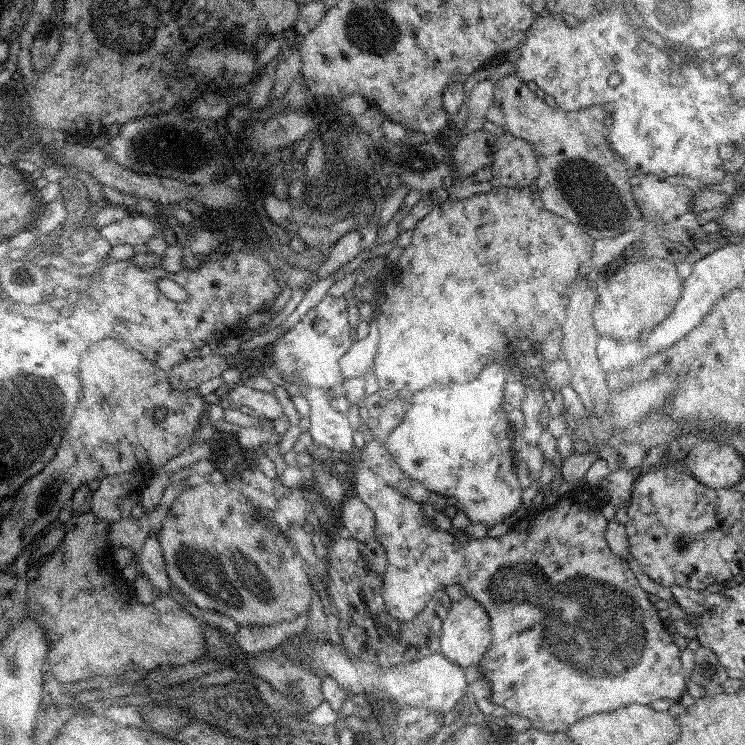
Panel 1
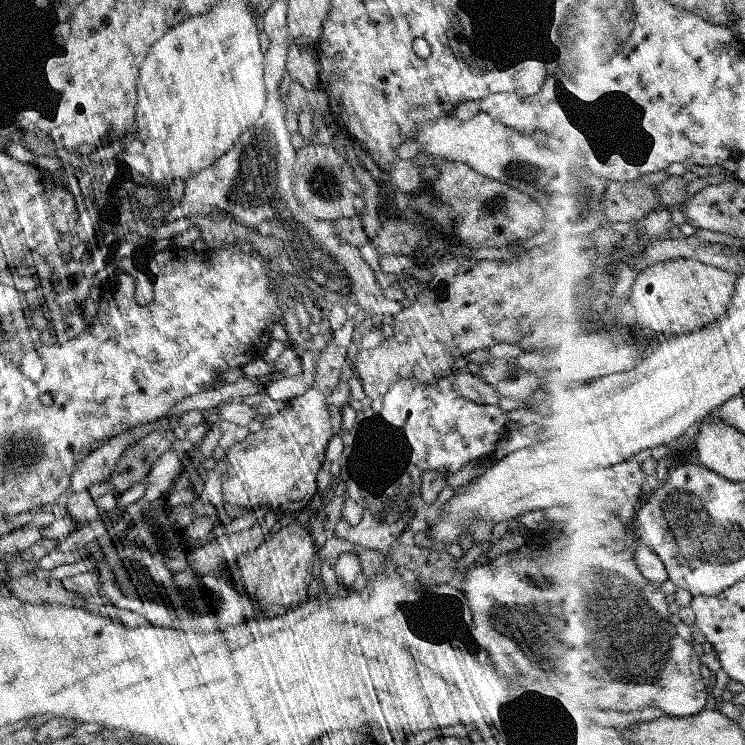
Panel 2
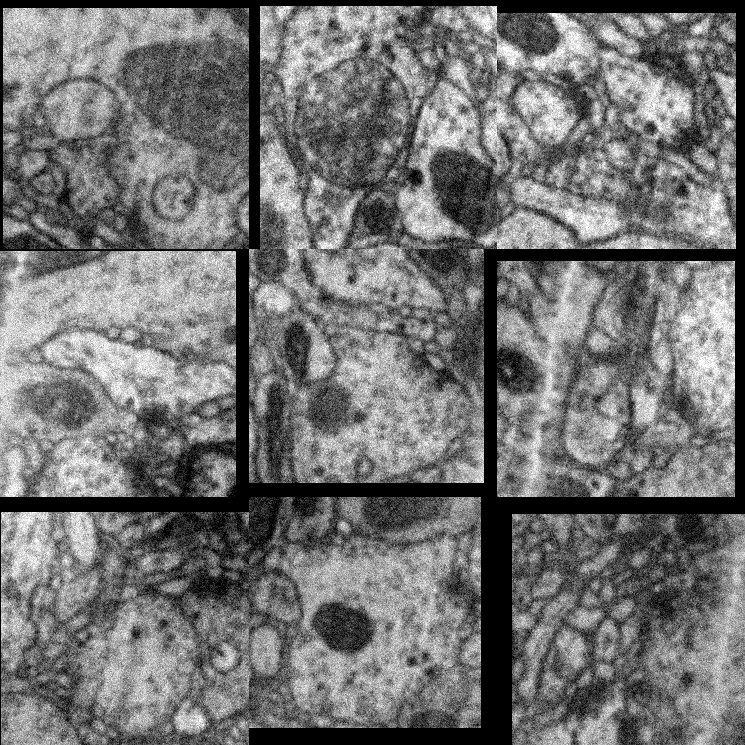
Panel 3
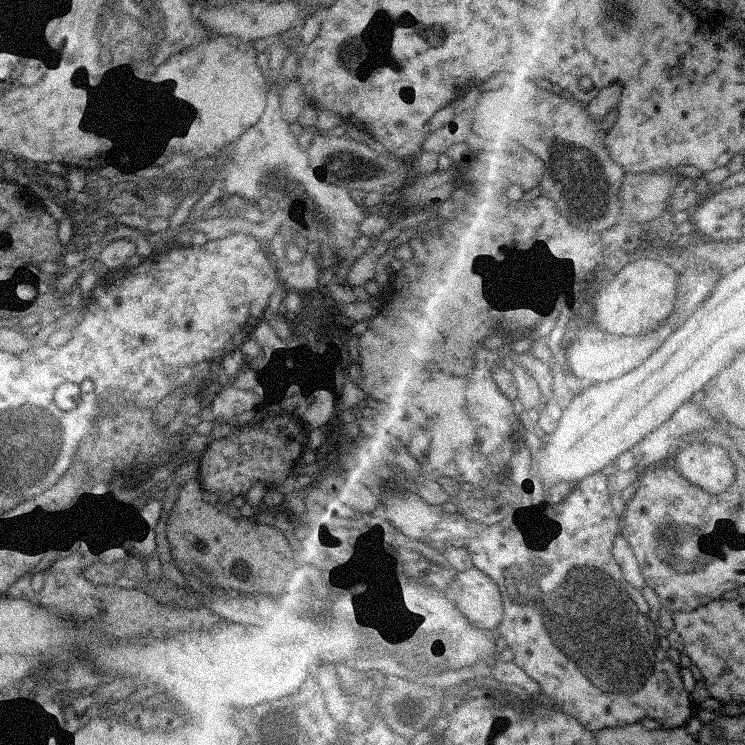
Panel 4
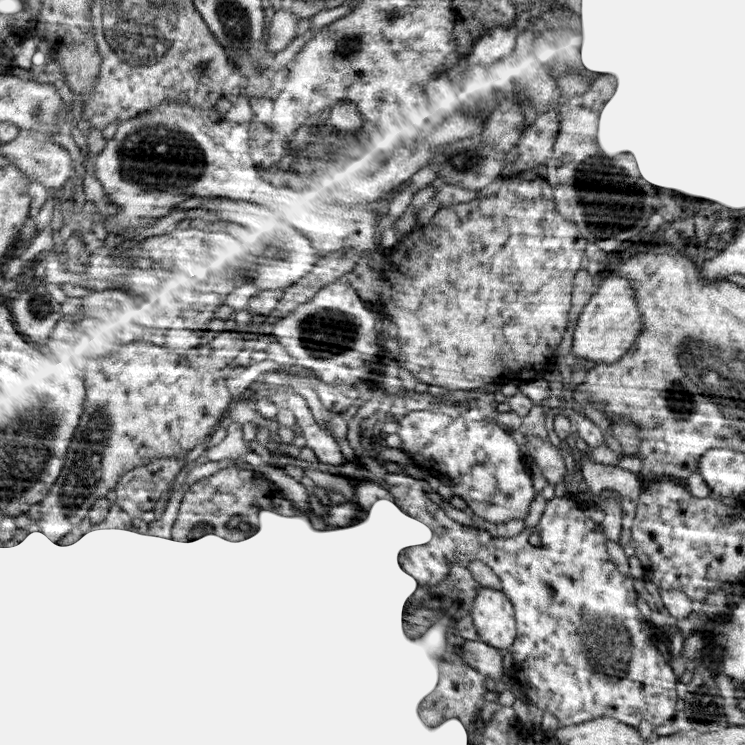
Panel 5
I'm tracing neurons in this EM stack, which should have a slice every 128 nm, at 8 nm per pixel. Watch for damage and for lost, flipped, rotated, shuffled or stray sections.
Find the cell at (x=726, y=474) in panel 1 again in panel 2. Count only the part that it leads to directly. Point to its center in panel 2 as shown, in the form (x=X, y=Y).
(x=733, y=455)

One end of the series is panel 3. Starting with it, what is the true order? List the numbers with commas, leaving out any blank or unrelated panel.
3, 5, 1, 4, 2

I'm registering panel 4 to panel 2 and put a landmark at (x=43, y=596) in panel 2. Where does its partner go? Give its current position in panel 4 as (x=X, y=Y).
(x=56, y=582)

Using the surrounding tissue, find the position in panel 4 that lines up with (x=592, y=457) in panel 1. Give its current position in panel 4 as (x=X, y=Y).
(x=592, y=460)

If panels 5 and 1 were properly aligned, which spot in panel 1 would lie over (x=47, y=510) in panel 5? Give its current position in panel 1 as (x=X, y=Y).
(x=24, y=507)

